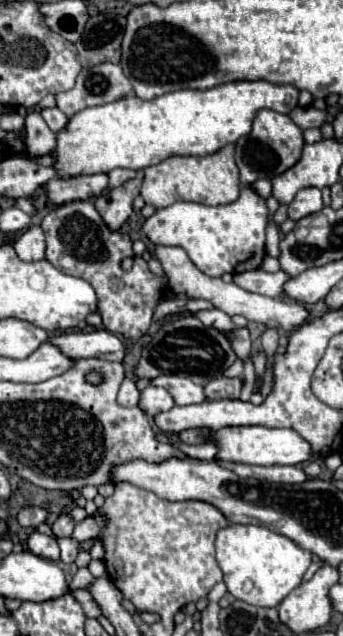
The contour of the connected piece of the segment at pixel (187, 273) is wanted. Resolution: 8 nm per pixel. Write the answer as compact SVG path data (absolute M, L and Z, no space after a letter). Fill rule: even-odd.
M159 246L155 250L159 262L163 264L163 270L171 282L171 288L173 292L183 292L187 294L189 298L203 298L203 300L209 300L215 308L223 310L225 314L229 316L245 316L247 320L251 322L261 322L265 324L267 328L281 328L283 332L289 332L289 330L295 330L297 326L301 326L305 320L307 320L307 310L305 306L297 304L297 302L289 302L289 300L273 300L273 298L267 298L267 296L261 296L261 294L251 294L243 288L239 288L237 284L225 284L221 278L209 278L205 276L187 256L187 252L183 248L177 248L177 246Z

